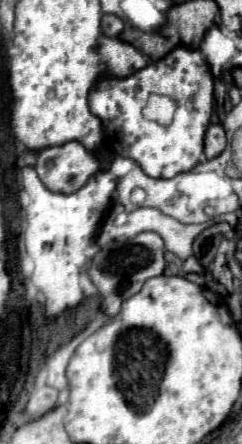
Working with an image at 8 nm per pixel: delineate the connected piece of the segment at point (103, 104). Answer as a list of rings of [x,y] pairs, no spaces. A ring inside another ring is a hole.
[[[179,46],[131,76],[101,76],[89,94],[89,106],[103,124],[105,142],[117,156],[135,160],[151,178],[173,178],[203,160],[203,136],[213,112],[213,76],[199,48]],[[153,92],[177,98],[179,106],[171,124],[151,124],[143,118],[141,108]]]

